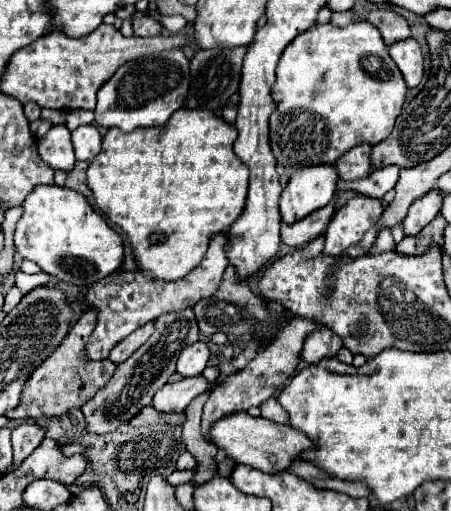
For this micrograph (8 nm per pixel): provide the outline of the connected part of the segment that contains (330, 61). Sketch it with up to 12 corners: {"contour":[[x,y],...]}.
{"contour":[[369,22],[283,50],[271,152],[333,164],[385,140],[407,84]]}

